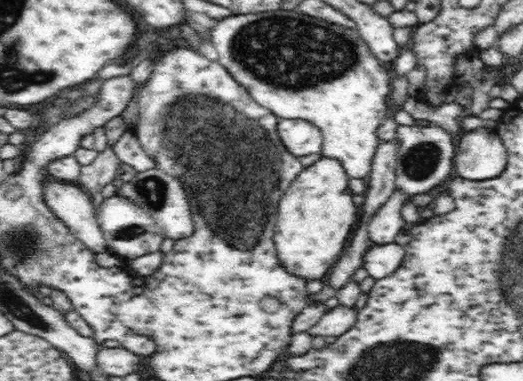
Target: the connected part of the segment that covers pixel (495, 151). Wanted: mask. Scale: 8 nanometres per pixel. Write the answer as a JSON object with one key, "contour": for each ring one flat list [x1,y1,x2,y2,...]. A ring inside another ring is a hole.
{"contour":[[489,127,465,132,456,146,455,170,460,178,495,179,506,170,506,164,507,150]]}

